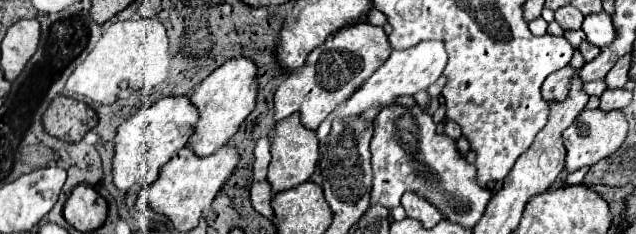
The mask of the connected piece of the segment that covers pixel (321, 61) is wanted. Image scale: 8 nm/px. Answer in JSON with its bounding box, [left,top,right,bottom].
[275,22,391,130]

